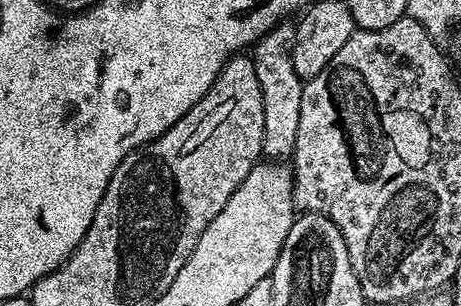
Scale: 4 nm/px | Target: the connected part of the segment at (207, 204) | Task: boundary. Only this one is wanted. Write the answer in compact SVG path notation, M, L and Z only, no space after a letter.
M234 56L222 69L221 73L215 79L211 91L179 119L163 135L159 135L154 141L149 142L141 149L135 150L137 159L144 157L158 157L158 159L167 163L167 173L172 177L171 184L175 187L181 185L181 201L185 201L185 213L189 213L189 221L185 221L185 237L181 237L181 245L177 245L177 253L173 253L173 261L169 261L169 277L175 279L179 275L179 267L187 263L199 235L227 207L227 199L235 195L239 183L247 179L247 175L262 160L263 154L263 91L259 91L259 78L255 76L255 63L252 59L246 59L244 56Z

